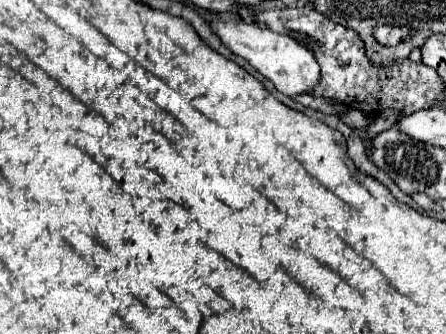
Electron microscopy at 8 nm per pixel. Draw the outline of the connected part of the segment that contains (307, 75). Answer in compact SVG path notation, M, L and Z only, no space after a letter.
M209 22L209 28L219 40L235 54L245 58L257 72L261 72L267 80L275 84L275 88L285 96L297 96L307 94L315 82L319 82L319 66L315 58L311 58L311 52L297 44L293 38L271 32L269 28L261 28L257 24L247 22Z

